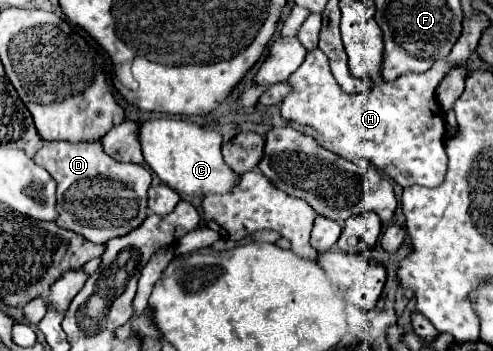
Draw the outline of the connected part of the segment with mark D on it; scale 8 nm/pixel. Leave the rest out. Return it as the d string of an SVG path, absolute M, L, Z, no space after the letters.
M64 140L44 142L44 146L36 152L34 162L38 166L46 168L58 184L56 186L56 210L58 210L56 224L60 228L72 230L94 244L106 244L112 238L120 238L120 236L126 236L128 232L136 230L148 216L146 190L152 182L150 172L142 164L118 162L118 160L110 158L102 148L102 140L84 142L84 144L68 144Z

